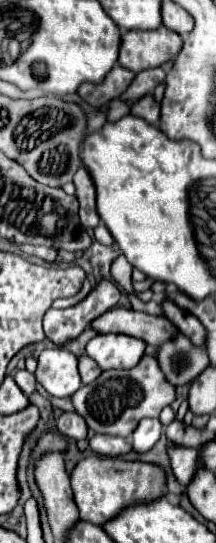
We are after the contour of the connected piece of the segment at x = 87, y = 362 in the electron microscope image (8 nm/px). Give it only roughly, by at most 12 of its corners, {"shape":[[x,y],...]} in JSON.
{"shape":[[88,355],[80,357],[80,377],[88,385],[102,369]]}

